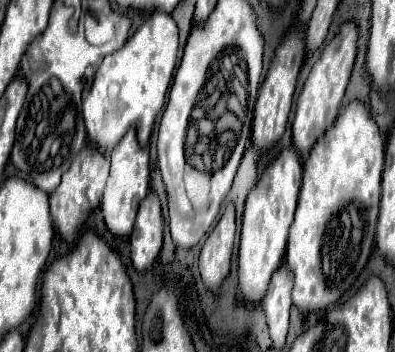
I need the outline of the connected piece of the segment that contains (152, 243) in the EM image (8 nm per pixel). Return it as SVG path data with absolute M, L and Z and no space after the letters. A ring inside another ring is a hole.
M149 192L147 198L141 202L129 242L135 270L145 272L157 260L163 246L163 216L155 192Z

